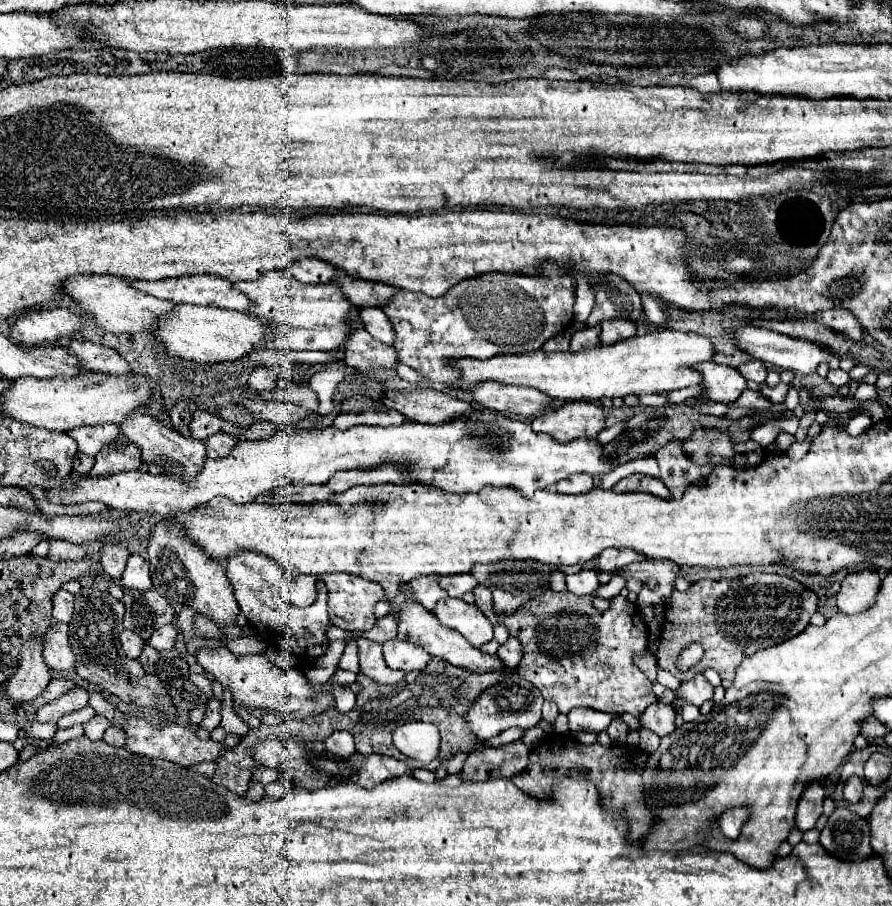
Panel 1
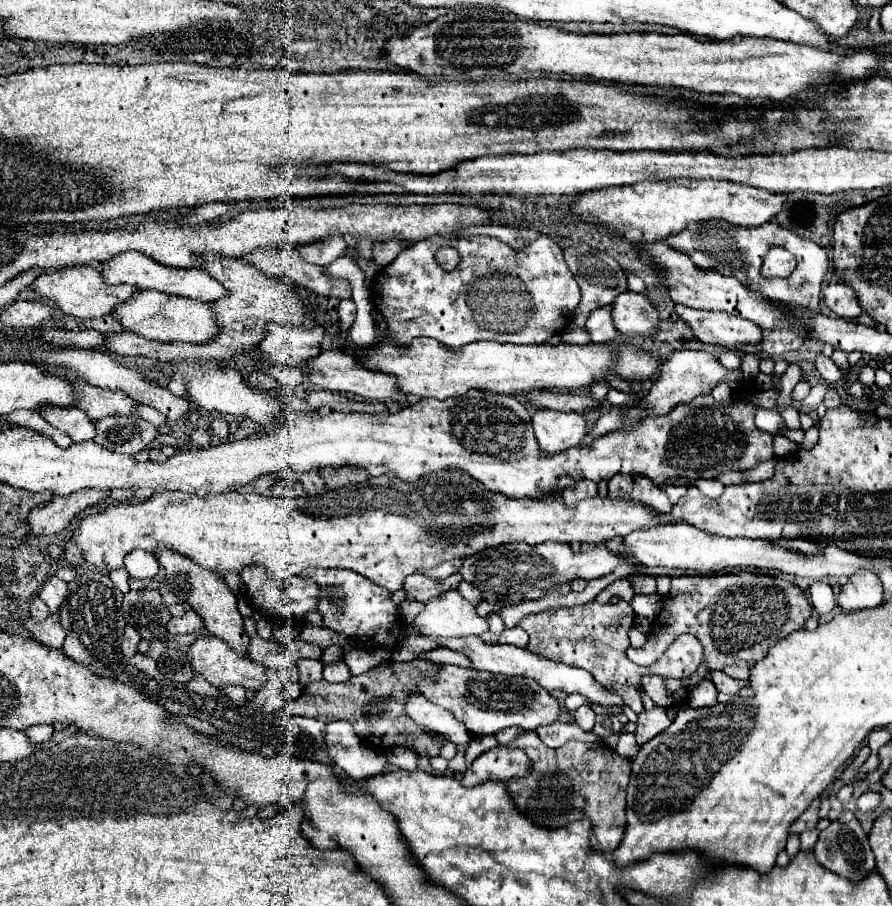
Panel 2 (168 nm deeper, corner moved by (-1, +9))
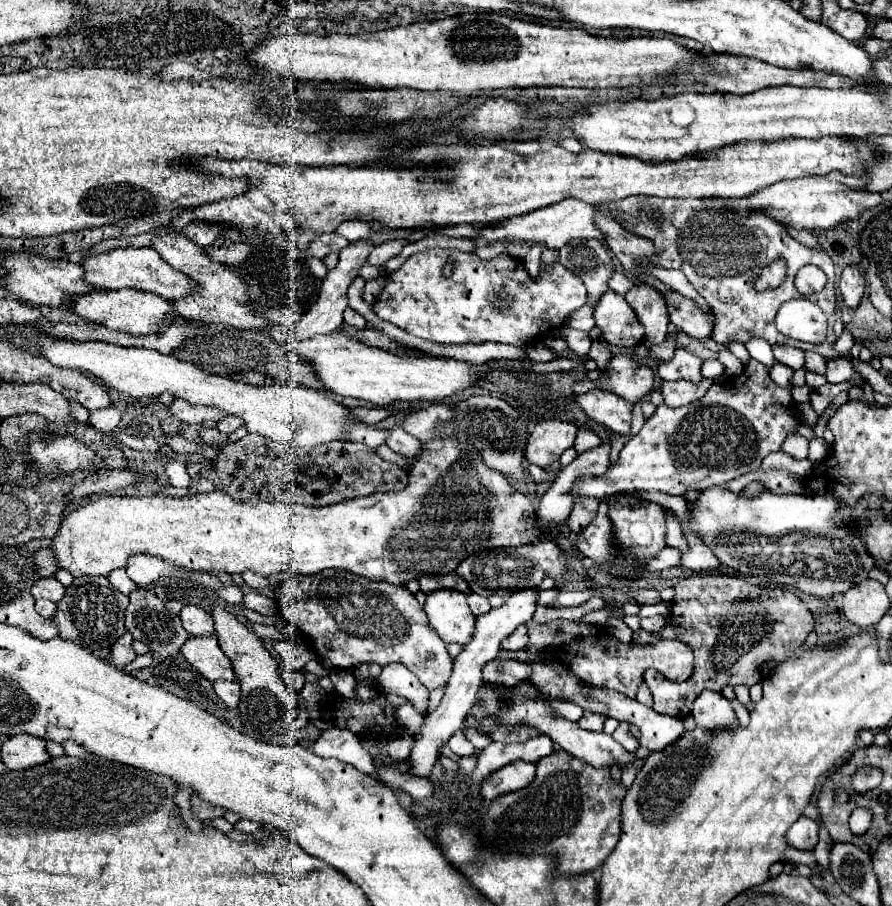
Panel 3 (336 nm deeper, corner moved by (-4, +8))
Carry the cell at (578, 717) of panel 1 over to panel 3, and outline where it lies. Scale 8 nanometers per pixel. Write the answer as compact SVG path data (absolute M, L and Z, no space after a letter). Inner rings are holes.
M585 712L585 714L581 716L581 720L579 720L579 726L585 728L585 730L591 730L591 732L601 732L603 720L605 720L605 716L601 716L601 714Z

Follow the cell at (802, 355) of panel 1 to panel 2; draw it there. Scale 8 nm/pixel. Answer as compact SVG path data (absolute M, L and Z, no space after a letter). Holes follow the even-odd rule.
M676 305L676 313L702 343L742 349L744 345L758 345L762 337L760 327L756 327L752 321L728 313L692 309L688 305Z

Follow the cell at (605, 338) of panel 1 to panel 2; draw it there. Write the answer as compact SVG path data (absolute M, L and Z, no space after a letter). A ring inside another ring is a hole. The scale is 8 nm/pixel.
M632 291L620 293L614 301L614 325L626 337L648 337L658 333L660 319L648 295L638 295Z

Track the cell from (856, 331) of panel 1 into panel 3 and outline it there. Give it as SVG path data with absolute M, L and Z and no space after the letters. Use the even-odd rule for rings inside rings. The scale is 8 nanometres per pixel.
M847 266L841 274L839 280L839 290L841 290L841 300L845 306L849 308L857 308L863 292L865 292L865 278L861 276L861 272L855 266Z

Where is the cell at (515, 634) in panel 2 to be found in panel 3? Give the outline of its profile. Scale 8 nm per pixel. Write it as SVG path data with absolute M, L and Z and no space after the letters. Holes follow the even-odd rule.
M519 626L513 634L509 634L503 642L501 642L501 648L503 650L523 650L527 646L527 628L525 626Z

